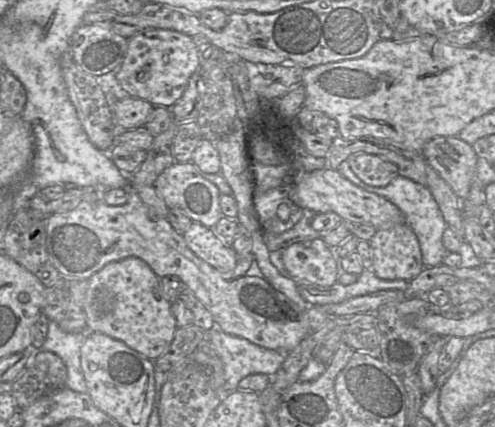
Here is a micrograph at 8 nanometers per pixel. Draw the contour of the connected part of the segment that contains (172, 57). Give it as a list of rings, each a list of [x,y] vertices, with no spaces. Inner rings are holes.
[[[148,29],[128,38],[128,47],[120,67],[115,70],[116,78],[127,94],[134,98],[148,101],[154,107],[162,106],[171,109],[183,95],[189,79],[198,71],[201,54],[192,41],[192,37],[170,29]],[[144,72],[144,77],[138,79],[138,73]]]

